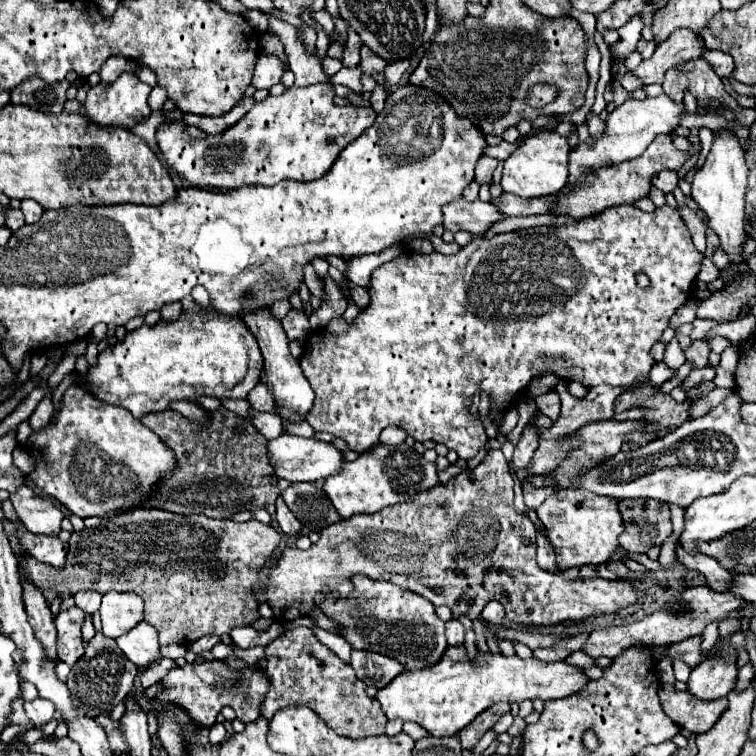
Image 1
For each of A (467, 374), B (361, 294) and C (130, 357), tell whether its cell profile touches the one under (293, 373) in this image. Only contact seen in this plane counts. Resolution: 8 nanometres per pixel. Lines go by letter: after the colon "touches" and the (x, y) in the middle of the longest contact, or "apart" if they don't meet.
A: touches (311, 388)
B: apart
C: touches (257, 346)

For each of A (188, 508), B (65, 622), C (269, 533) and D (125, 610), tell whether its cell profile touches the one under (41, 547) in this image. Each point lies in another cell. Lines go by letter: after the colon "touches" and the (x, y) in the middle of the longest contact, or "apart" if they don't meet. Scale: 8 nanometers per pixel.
A: apart
B: apart
C: touches (50, 564)
D: apart

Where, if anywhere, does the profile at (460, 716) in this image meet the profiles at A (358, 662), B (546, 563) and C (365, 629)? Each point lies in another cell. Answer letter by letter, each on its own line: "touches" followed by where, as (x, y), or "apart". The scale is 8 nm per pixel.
A: touches (391, 680)
B: apart
C: touches (431, 665)

